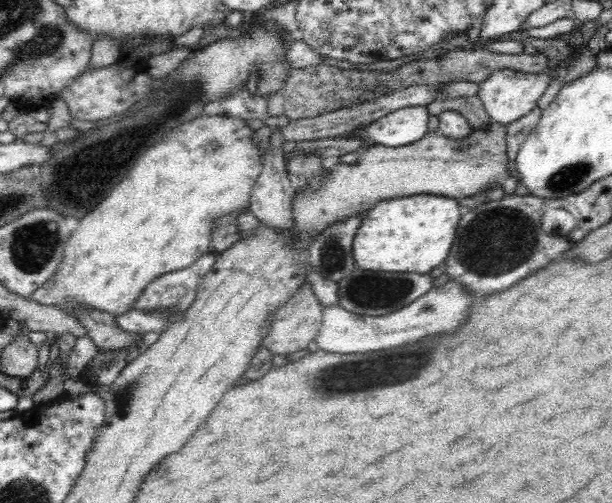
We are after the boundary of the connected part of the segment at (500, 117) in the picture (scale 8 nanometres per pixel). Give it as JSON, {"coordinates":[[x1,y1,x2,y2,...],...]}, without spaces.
{"coordinates":[[576,47,572,50,572,53,562,61,559,61,554,68,547,68,540,73,525,73,524,71,518,71,513,69,496,69,492,71,484,81,478,83,478,91,476,95,480,98,480,102,484,106,486,114,491,119,498,123,510,124,514,120,527,115,537,102,542,97,545,89,548,87,548,83,552,79,560,74,566,74,568,67,572,65,574,61,582,52,581,47]]}

